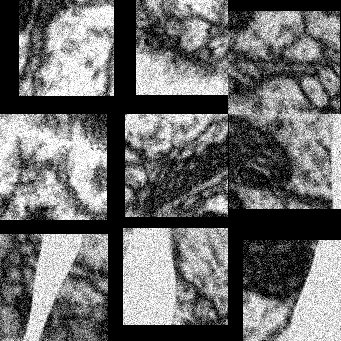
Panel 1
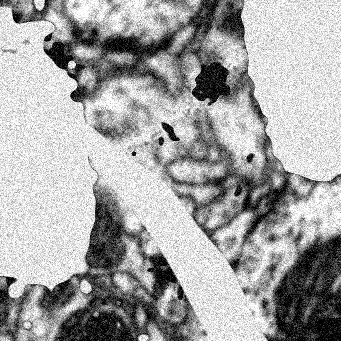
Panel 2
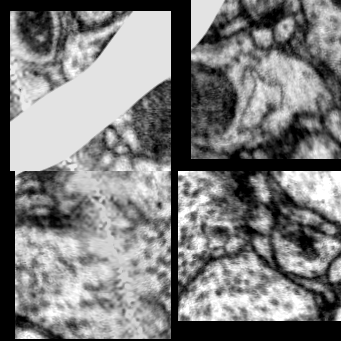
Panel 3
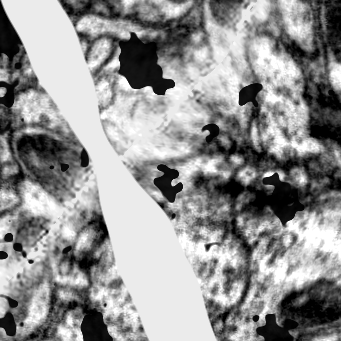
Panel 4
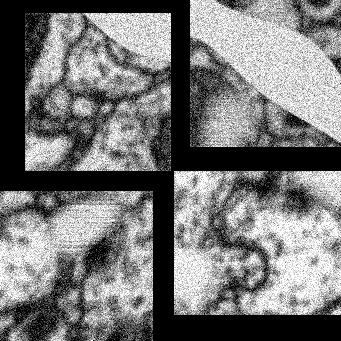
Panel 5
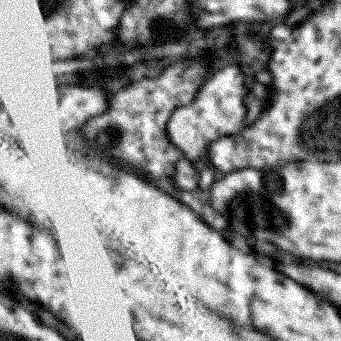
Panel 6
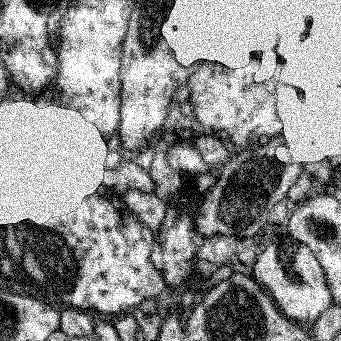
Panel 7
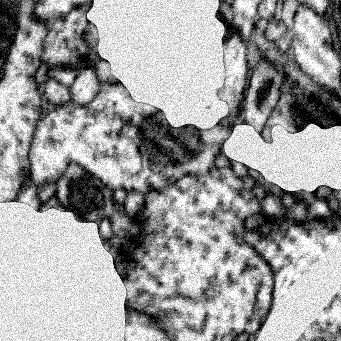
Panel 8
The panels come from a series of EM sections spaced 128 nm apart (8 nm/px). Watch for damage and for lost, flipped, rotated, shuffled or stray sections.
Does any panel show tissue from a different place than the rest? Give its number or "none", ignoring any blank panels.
6

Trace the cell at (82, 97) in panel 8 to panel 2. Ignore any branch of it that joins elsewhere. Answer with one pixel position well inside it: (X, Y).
(86, 80)

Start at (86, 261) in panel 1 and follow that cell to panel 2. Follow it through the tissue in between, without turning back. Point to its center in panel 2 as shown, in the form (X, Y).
(121, 100)

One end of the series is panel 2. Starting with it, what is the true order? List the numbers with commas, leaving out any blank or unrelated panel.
2, 7, 1, 4, 8, 3, 5

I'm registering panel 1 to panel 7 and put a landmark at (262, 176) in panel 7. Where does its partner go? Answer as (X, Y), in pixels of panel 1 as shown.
(164, 188)

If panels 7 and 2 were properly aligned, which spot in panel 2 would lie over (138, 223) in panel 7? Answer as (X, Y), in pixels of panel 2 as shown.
(231, 236)

